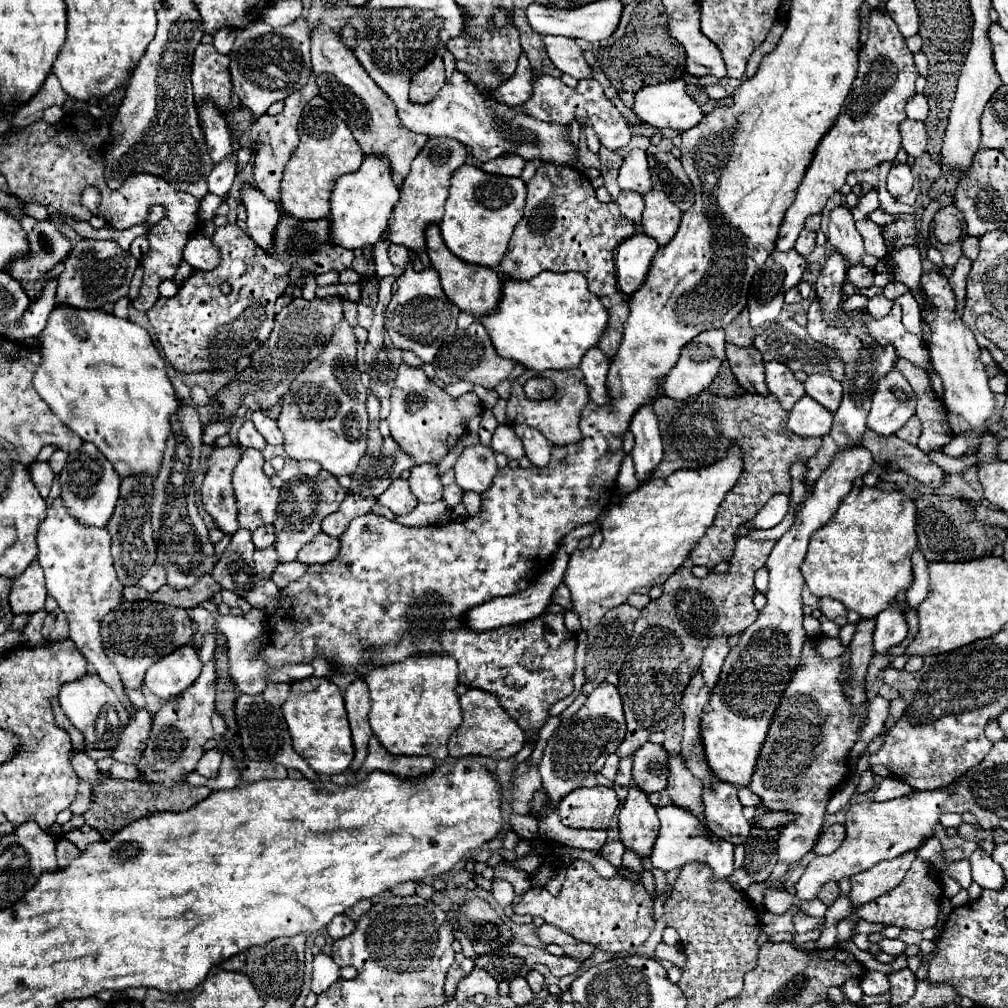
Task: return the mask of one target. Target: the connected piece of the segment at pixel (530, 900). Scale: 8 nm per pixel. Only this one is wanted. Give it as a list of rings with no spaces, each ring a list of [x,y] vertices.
[[[575,860],[571,864],[565,884],[557,896],[551,896],[547,888],[539,886],[527,890],[515,906],[515,914],[541,916],[547,924],[557,924],[577,940],[597,944],[601,950],[611,954],[635,954],[655,926],[653,898],[641,882],[633,882],[619,874],[613,878],[603,878],[585,860]]]

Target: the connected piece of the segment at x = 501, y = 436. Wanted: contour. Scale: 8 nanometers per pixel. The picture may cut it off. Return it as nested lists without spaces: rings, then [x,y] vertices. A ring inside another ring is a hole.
[[[497,424],[495,432],[493,432],[491,448],[495,452],[505,454],[509,460],[521,460],[525,456],[523,444],[521,444],[521,440],[517,438],[517,434],[513,432],[513,428],[509,424]]]

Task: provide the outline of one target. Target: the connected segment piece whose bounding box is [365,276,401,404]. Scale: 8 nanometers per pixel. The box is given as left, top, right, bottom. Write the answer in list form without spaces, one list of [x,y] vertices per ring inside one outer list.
[[[395,276],[381,278],[379,282],[379,302],[375,306],[373,324],[369,328],[369,338],[365,344],[365,364],[367,374],[371,376],[371,392],[379,398],[381,404],[389,404],[393,380],[397,376],[397,368],[401,364],[401,350],[397,350],[389,334],[383,326],[383,314],[391,300],[391,284],[395,282]]]

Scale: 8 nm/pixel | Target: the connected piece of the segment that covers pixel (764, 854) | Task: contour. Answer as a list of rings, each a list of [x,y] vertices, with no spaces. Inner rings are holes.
[[[751,826],[751,832],[745,840],[745,860],[743,868],[751,876],[751,880],[765,880],[771,872],[773,866],[777,864],[777,844],[769,838],[765,828]]]

